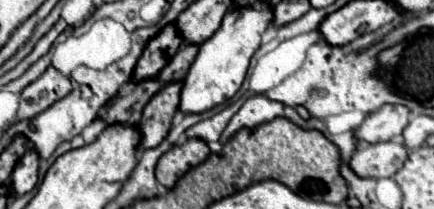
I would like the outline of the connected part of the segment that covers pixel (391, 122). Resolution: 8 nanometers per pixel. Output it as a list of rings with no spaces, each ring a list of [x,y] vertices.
[[[384,104],[368,120],[362,122],[362,126],[356,130],[356,138],[366,142],[394,140],[406,128],[408,116],[410,110],[404,108],[402,104]]]

